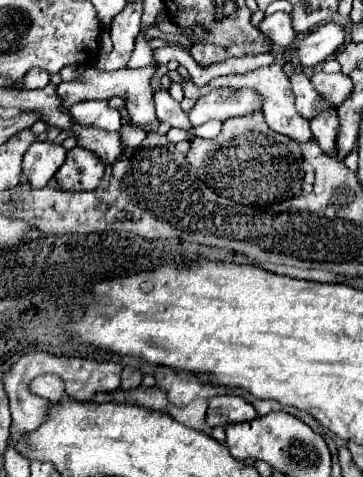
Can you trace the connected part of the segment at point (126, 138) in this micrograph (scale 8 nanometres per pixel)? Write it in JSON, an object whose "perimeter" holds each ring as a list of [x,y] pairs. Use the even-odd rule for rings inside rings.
{"perimeter":[[[127,128],[121,132],[121,142],[127,146],[135,146],[137,142],[141,142],[145,138],[145,132],[137,130],[137,128]]]}

